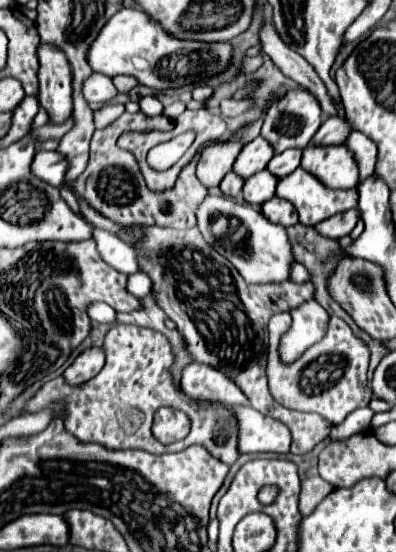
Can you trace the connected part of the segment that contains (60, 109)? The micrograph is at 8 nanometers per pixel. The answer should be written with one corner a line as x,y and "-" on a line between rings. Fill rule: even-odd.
41,43
37,49
39,55
39,103
47,109
53,123
63,123
73,113
73,69
67,55
49,43

